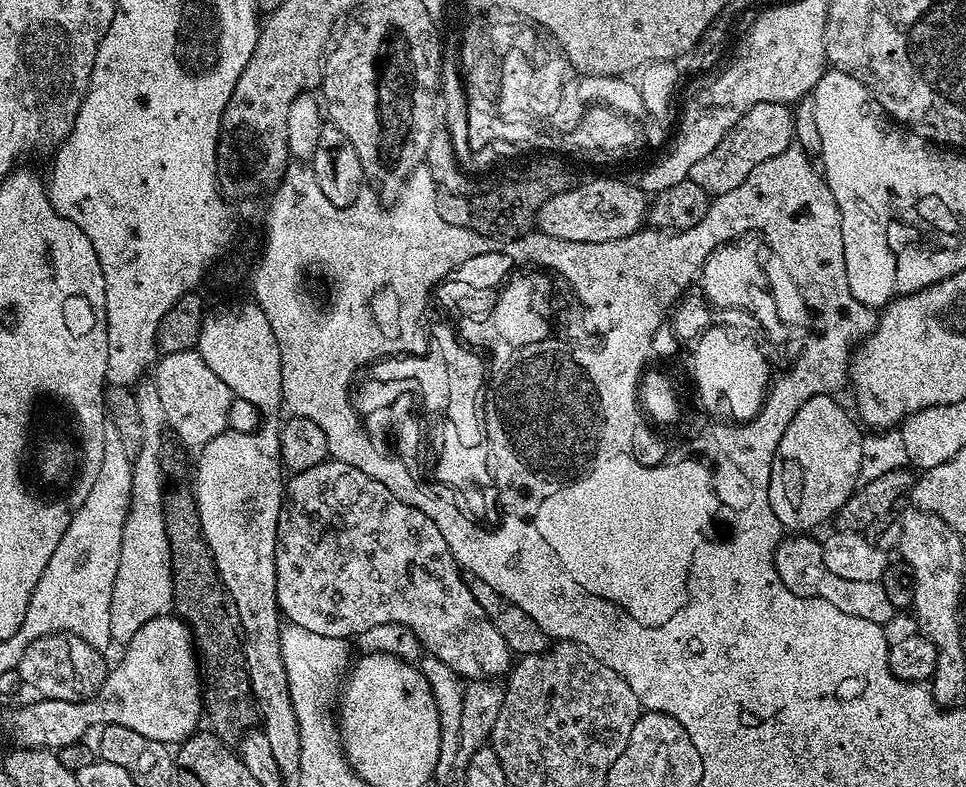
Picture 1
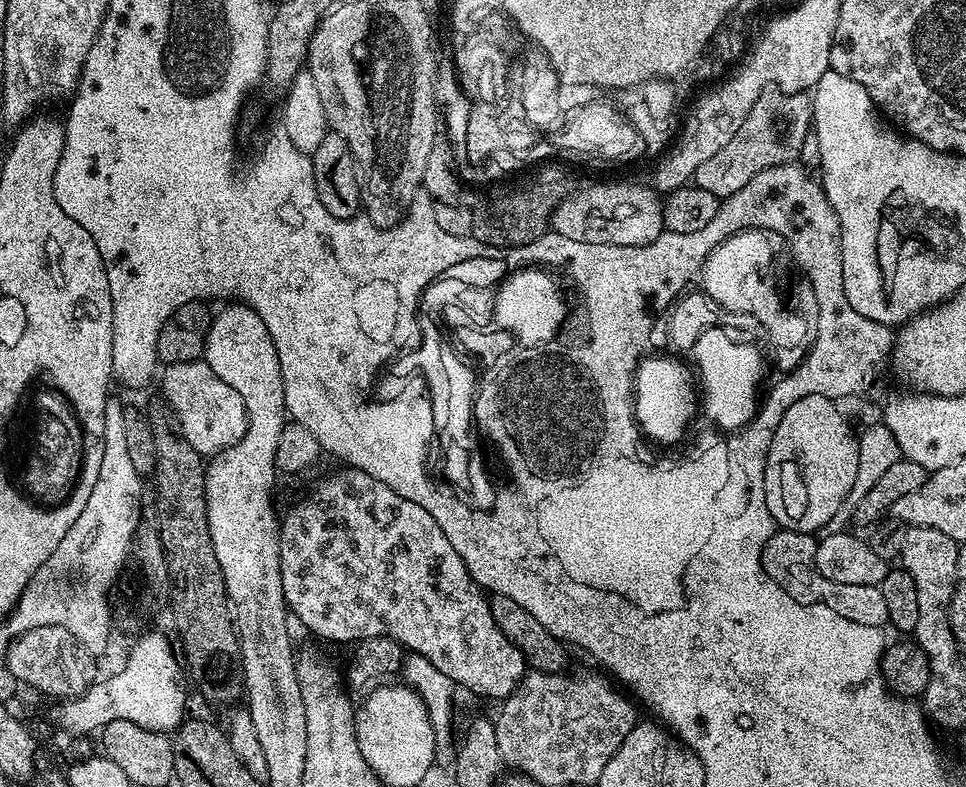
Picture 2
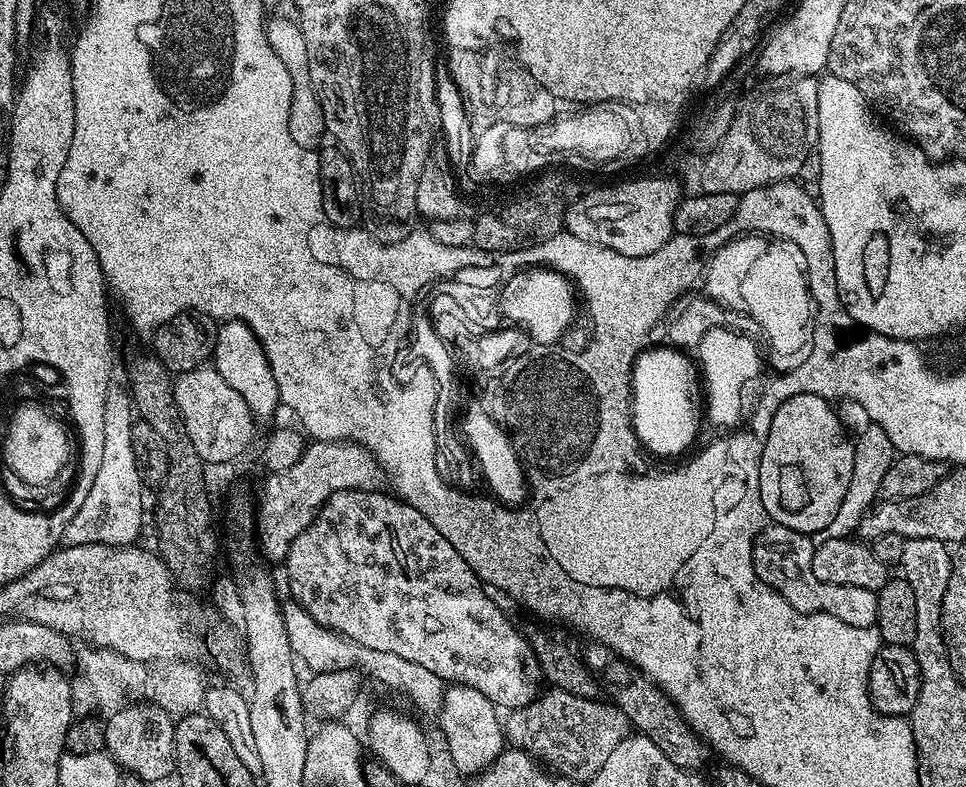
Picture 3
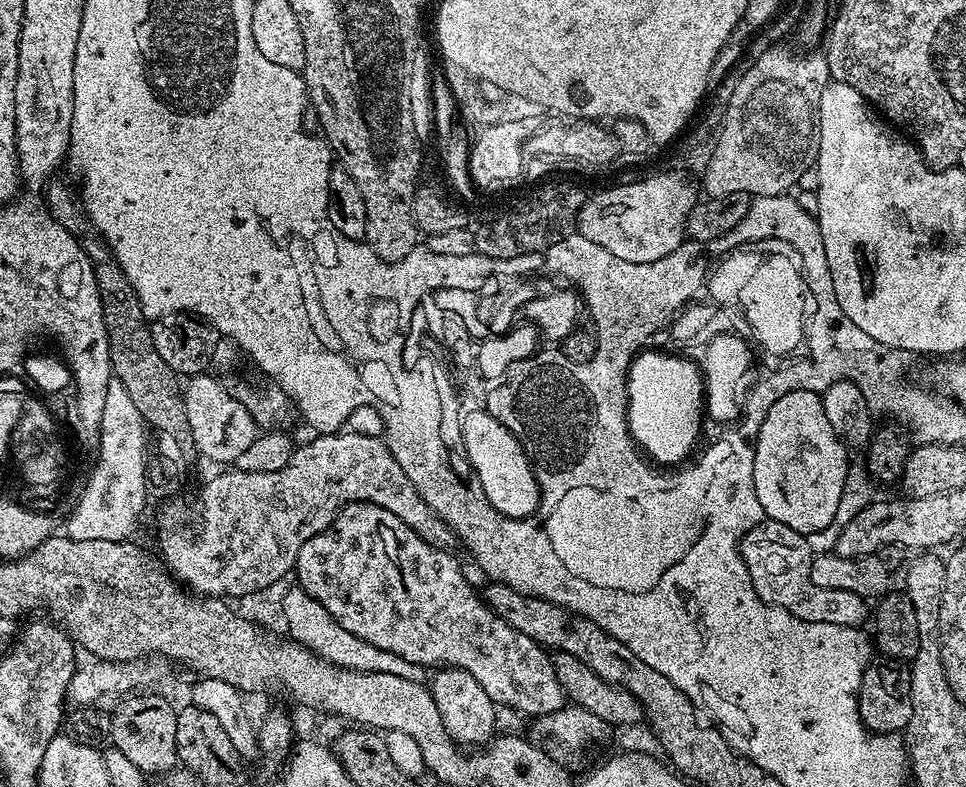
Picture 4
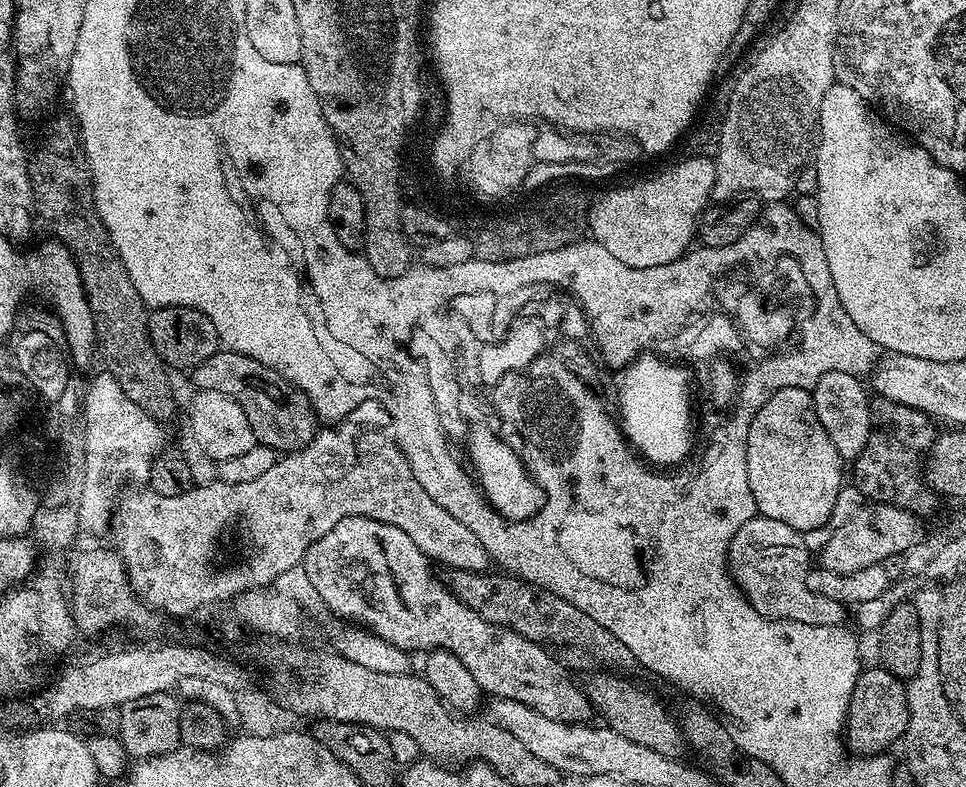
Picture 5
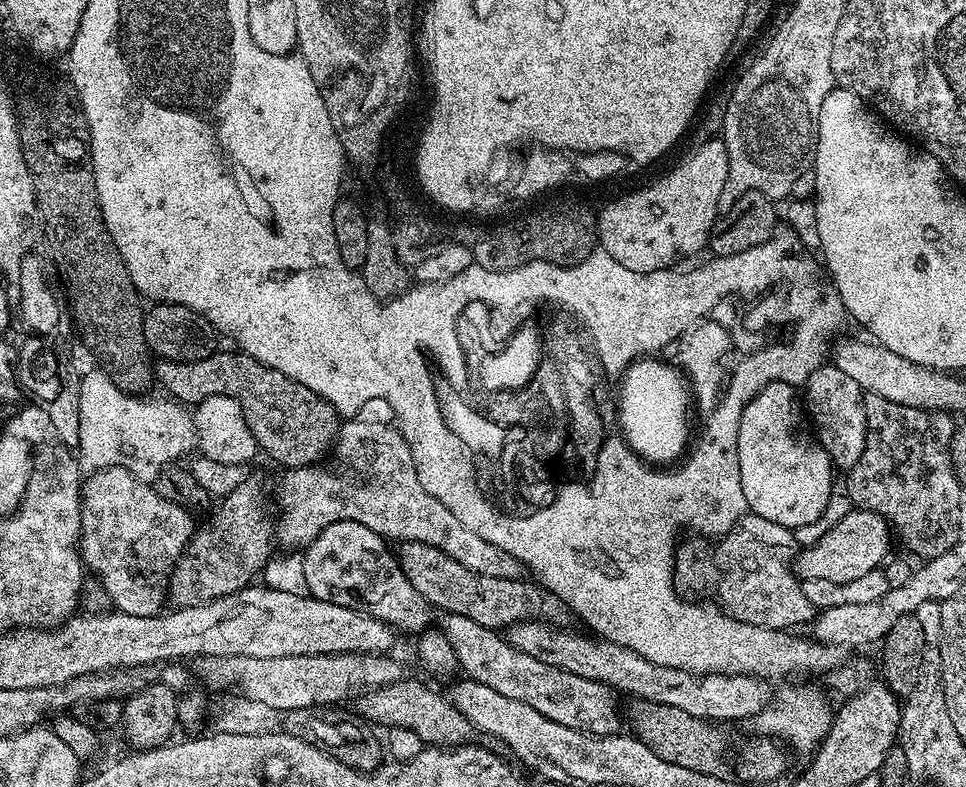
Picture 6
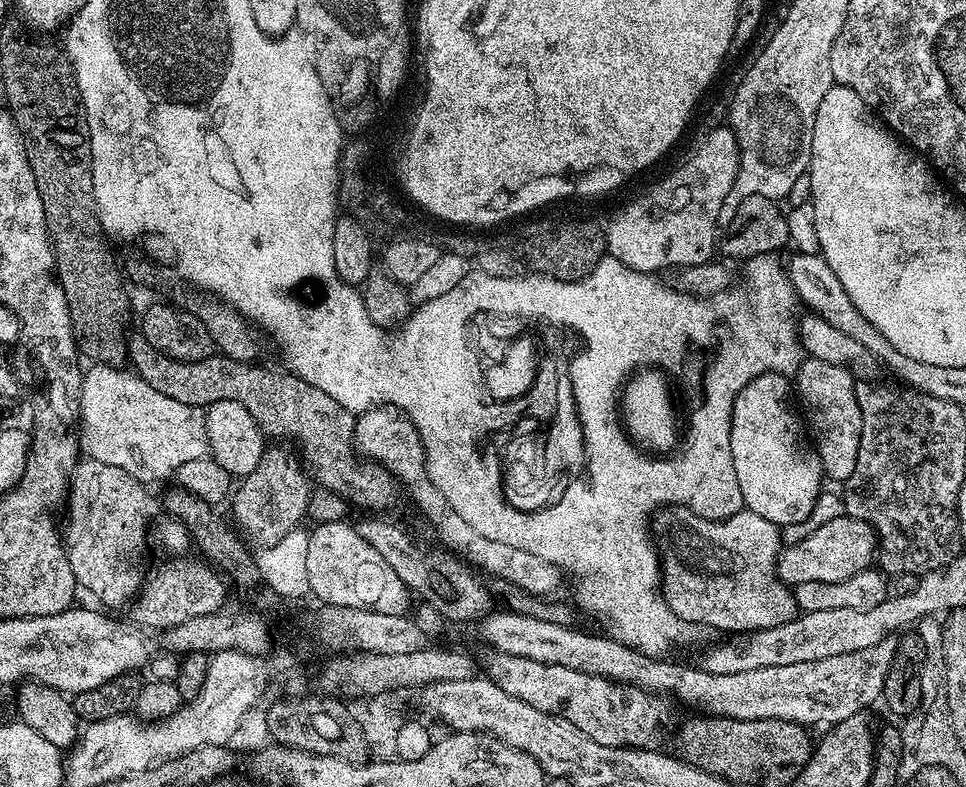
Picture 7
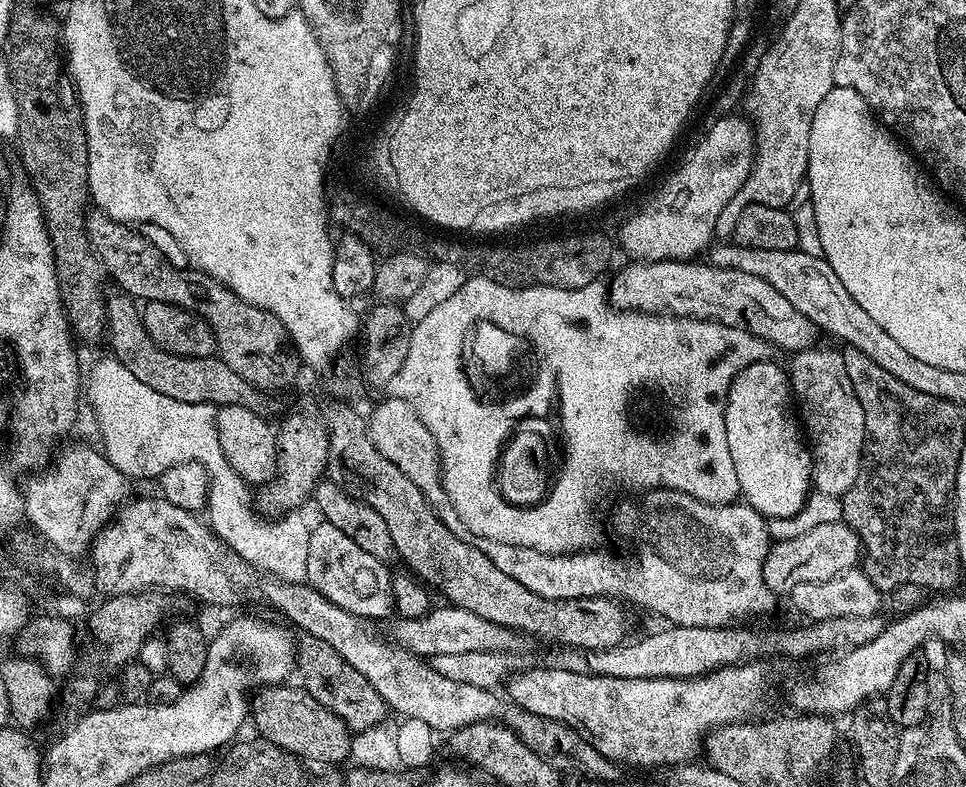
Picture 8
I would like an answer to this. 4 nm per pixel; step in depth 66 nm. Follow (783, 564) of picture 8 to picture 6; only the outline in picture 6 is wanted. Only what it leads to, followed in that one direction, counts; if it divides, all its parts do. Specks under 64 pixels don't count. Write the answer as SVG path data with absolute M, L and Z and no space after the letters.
M856 508L838 522L838 526L830 526L816 544L801 547L794 557L794 571L801 581L810 578L826 578L830 582L854 582L854 578L862 578L862 574L870 574L870 570L881 567L889 559L888 551L894 544L894 533L884 517L870 510Z

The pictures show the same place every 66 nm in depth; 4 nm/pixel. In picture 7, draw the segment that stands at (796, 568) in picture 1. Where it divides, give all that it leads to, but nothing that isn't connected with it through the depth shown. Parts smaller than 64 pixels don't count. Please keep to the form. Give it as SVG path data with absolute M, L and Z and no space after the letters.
M670 504L661 507L659 511L653 515L650 521L650 531L654 537L656 551L660 558L659 589L665 602L670 606L670 610L674 610L674 614L678 614L678 618L682 618L687 621L688 624L694 624L697 626L709 624L710 627L718 628L722 632L747 634L750 632L757 632L758 630L773 628L774 626L782 626L798 615L793 589L789 587L789 585L782 583L780 576L776 572L776 560L782 551L781 529L774 522L762 518L762 514L754 514L753 512L742 510L738 514L734 514L725 520L708 520L705 516L697 516L691 508L684 508L680 504Z

